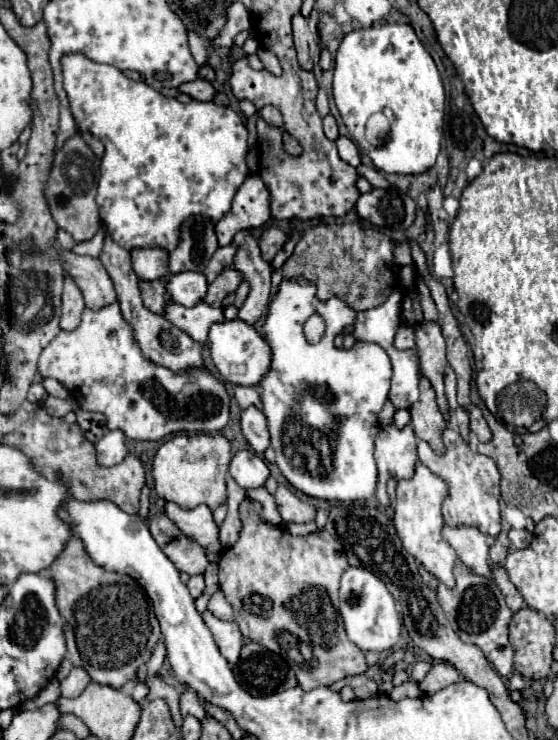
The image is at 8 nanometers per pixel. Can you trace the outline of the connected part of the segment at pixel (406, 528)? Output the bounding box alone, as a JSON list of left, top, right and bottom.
[394,463,458,587]

